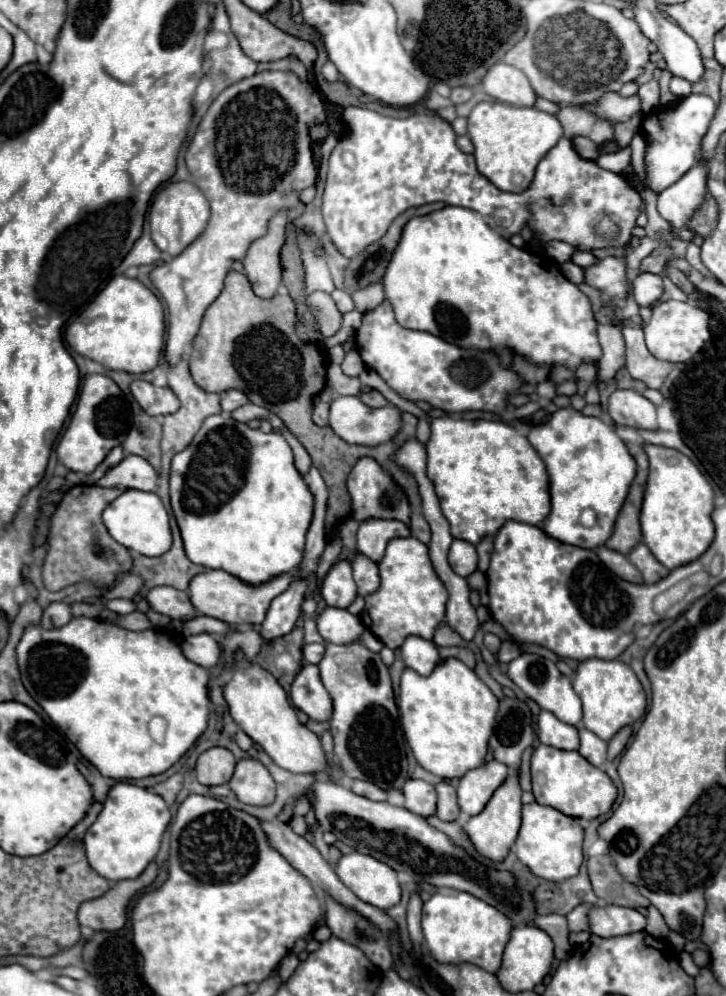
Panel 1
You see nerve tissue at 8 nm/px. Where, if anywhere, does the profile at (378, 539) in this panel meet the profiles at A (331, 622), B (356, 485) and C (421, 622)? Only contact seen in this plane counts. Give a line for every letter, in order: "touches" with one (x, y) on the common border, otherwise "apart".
A: apart
B: touches (386, 518)
C: touches (387, 545)

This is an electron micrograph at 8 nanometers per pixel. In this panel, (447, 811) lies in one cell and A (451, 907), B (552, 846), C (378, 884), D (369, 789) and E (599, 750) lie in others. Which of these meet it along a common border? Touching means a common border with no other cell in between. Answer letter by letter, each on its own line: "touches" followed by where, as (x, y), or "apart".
A: apart
B: apart
C: apart
D: apart
E: apart

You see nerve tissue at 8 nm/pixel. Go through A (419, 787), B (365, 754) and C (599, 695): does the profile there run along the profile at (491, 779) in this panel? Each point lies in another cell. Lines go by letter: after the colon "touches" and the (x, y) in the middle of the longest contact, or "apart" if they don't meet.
A: apart
B: apart
C: apart

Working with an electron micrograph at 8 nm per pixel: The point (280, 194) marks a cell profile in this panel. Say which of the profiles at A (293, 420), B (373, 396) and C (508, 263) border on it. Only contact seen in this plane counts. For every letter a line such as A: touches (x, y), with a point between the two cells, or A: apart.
A: touches (205, 311)
B: apart
C: apart

